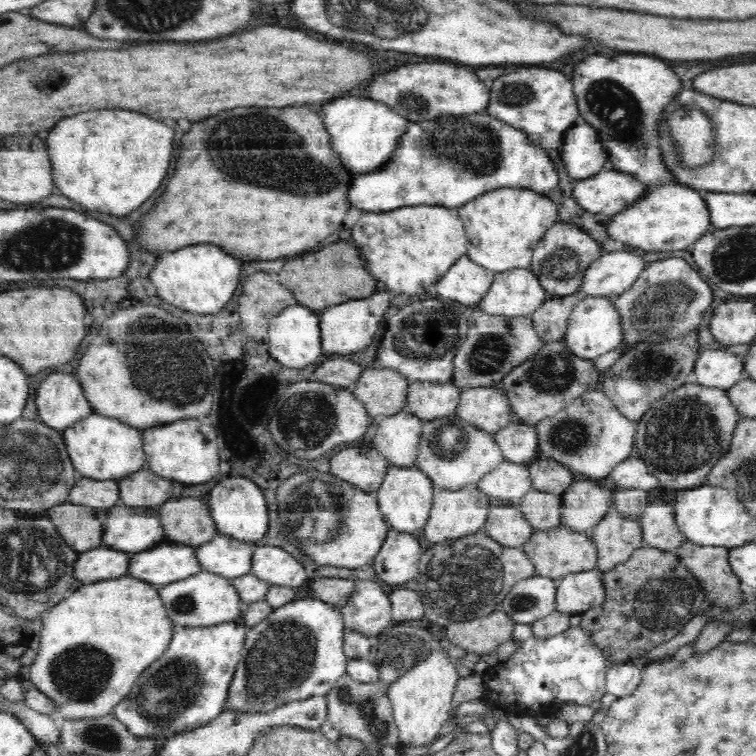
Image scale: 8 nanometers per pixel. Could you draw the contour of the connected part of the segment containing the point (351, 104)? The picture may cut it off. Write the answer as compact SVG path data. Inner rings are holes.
M338 98L324 106L322 110L326 130L330 132L331 148L342 160L342 164L352 172L376 172L388 162L388 158L397 150L400 138L408 130L409 121L392 110L387 104L380 104L368 98Z

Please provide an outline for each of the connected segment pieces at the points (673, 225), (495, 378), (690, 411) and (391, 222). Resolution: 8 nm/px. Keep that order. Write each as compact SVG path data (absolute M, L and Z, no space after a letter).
M680 184L649 189L634 205L614 215L607 226L607 233L614 240L648 252L684 250L711 231L712 221L704 198L696 190Z
M476 308L467 318L467 324L466 338L453 358L451 380L460 390L499 385L513 368L530 359L545 343L534 329L530 316L509 318L489 315Z
M686 383L659 398L651 404L637 424L635 455L639 456L650 469L652 476L659 480L659 486L666 491L690 489L706 484L706 478L712 467L726 452L732 440L732 434L742 419L732 406L726 389L702 387L698 383Z
M426 204L414 208L398 208L390 212L364 212L352 230L352 238L356 242L356 248L360 248L360 256L368 266L368 273L378 280L381 288L384 284L386 290L392 290L396 294L420 294L430 290L436 280L440 280L461 256L466 255L468 244L457 209Z

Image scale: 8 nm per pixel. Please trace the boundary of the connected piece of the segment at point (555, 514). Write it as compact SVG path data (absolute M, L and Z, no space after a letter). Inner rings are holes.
M532 489L523 496L518 507L524 519L536 531L546 531L561 525L561 495Z

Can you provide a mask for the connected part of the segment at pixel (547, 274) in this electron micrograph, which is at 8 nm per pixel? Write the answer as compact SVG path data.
M573 221L555 222L536 245L531 260L531 271L539 279L549 297L563 297L579 294L585 270L603 252L592 236L575 225Z

